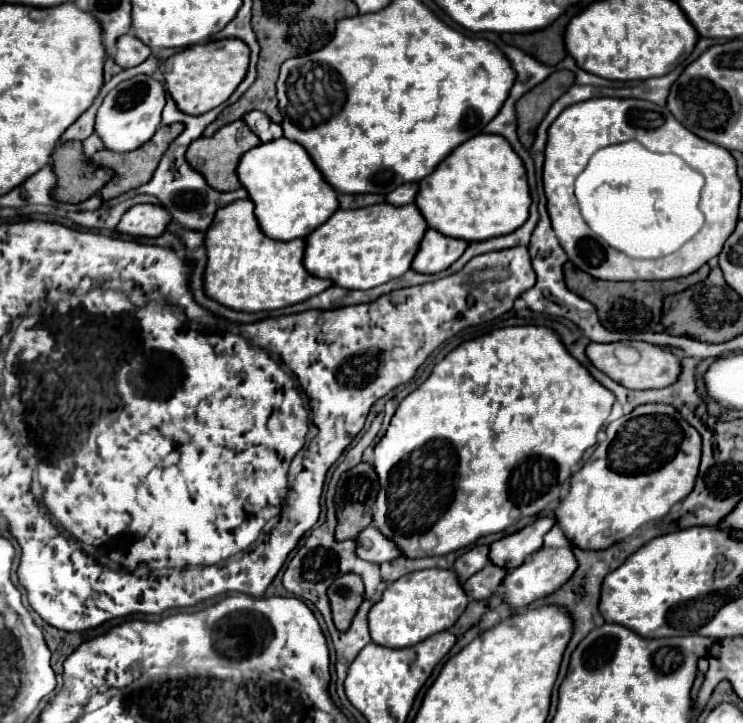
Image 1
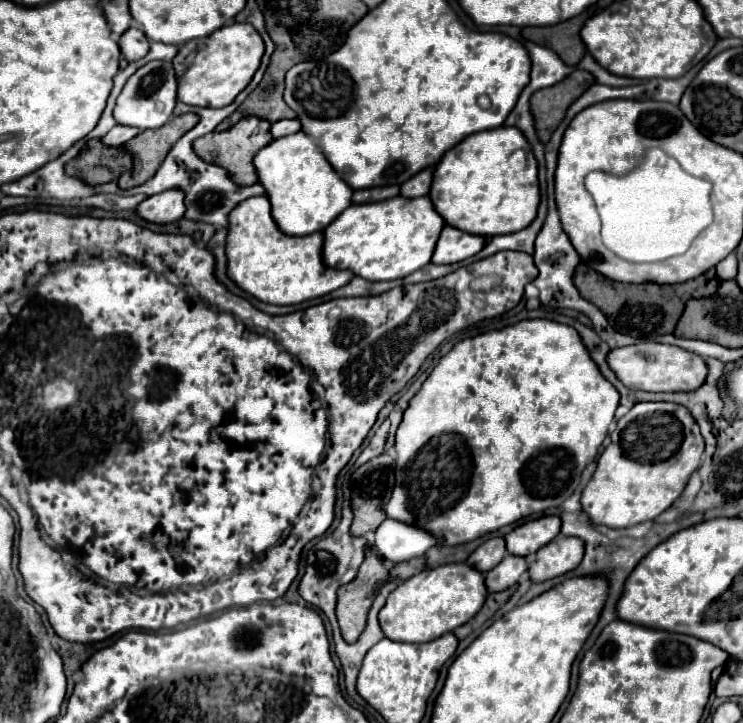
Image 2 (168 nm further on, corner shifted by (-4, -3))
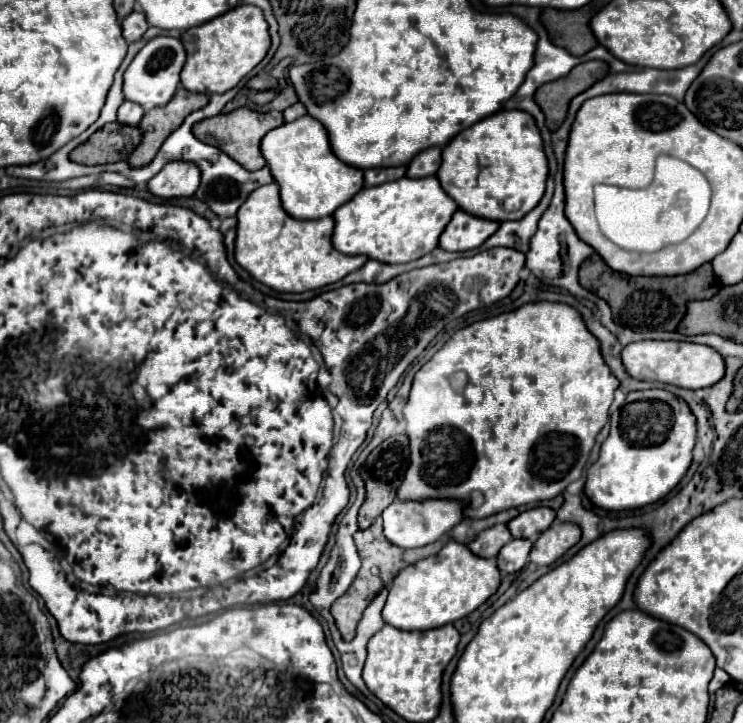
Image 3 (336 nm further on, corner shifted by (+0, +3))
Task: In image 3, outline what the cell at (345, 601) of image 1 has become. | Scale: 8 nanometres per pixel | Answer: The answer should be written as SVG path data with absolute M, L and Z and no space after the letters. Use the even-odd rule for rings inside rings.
M377 518L377 520L373 522L373 526L369 526L367 530L357 530L357 532L355 532L355 544L357 544L357 550L359 550L359 556L361 556L361 562L363 562L363 564L361 564L361 570L359 570L359 574L355 576L353 584L349 586L349 590L347 590L341 598L337 598L337 602L333 602L333 606L331 606L331 614L333 614L333 618L335 618L335 624L337 624L337 628L339 628L341 636L343 636L343 640L347 640L347 642L355 636L355 626L357 626L357 622L361 620L363 610L369 606L369 602L371 602L383 588L387 588L387 586L393 582L393 578L399 574L399 570L403 570L403 568L409 566L409 564L415 564L417 560L423 560L423 558L427 558L427 556L437 554L437 552L441 550L441 546L443 546L443 542L439 540L439 542L433 542L433 544L429 544L429 546L421 546L421 548L413 548L413 550L399 548L399 546L391 544L391 542L383 536L383 522L381 522L381 518Z

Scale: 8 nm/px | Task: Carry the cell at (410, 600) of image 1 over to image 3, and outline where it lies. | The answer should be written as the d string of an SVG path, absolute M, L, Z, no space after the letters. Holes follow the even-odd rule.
M449 542L445 548L397 574L389 588L389 598L383 608L387 624L399 630L429 630L455 622L477 610L499 588L497 560L475 556L465 544Z

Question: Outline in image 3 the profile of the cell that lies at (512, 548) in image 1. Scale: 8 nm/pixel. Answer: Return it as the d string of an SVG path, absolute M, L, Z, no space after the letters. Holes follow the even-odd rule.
M539 506L539 508L531 508L531 510L521 512L507 526L515 538L535 540L545 528L551 526L553 520L555 520L555 510L551 510L547 506Z

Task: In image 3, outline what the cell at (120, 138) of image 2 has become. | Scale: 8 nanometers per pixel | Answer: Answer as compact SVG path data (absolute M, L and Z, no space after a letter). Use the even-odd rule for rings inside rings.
M125 100L121 106L119 106L119 114L117 114L117 120L121 124L139 124L141 118L143 118L143 106L141 104L135 104L135 102L129 102Z

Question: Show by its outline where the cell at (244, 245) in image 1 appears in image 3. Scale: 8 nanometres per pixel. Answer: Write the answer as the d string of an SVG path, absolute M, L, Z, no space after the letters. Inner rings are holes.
M265 184L241 206L237 212L237 238L235 258L237 262L259 282L279 292L305 292L341 280L343 276L359 270L367 256L345 256L333 248L333 216L321 220L295 220L289 216L279 198L279 184Z

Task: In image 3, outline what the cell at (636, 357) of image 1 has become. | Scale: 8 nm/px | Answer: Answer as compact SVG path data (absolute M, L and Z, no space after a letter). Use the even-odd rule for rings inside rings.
M643 340L633 342L623 348L623 364L633 378L639 380L655 380L663 384L673 384L679 388L707 388L719 382L725 376L725 360L723 356L701 344L691 342L661 342L661 340Z

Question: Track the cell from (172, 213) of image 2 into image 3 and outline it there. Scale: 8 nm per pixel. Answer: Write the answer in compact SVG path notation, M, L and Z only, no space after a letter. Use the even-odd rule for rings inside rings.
M175 160L163 166L163 170L151 178L149 190L159 198L193 196L201 184L201 170L193 162Z

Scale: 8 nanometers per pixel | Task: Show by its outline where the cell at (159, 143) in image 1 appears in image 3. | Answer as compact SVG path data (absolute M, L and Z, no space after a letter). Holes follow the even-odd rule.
M179 88L177 94L163 108L157 106L147 110L139 124L143 130L143 140L133 150L129 164L133 168L149 164L155 158L161 144L165 142L165 138L181 126L185 116L189 116L193 110L203 108L207 102L209 102L207 94L193 94L187 92L185 88Z

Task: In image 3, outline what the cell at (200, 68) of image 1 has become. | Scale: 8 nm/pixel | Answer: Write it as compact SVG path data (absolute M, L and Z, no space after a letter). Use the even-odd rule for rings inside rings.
M239 4L219 18L185 30L181 40L187 50L187 62L181 72L181 82L185 90L201 94L227 92L237 86L237 82L265 58L271 46L269 24L263 16L263 10L251 4Z

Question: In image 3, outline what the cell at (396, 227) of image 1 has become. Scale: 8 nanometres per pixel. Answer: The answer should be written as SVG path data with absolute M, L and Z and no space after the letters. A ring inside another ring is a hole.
M405 176L397 182L363 188L333 214L333 246L343 254L365 254L379 262L411 262L439 246L439 236L455 210L455 200L439 186L437 176Z

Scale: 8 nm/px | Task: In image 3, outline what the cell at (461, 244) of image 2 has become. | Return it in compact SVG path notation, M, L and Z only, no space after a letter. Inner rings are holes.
M457 210L443 230L439 238L439 246L449 252L457 250L471 250L481 246L491 234L495 234L499 228L499 222L489 222L485 218L477 218L473 214L467 214L465 210Z

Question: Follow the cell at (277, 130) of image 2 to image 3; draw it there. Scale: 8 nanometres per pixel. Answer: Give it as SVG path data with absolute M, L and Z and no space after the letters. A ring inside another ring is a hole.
M295 102L293 106L289 106L289 108L283 112L285 122L293 122L293 120L297 120L297 118L305 116L305 114L307 114L307 110L305 110L305 106L303 106L301 102Z

